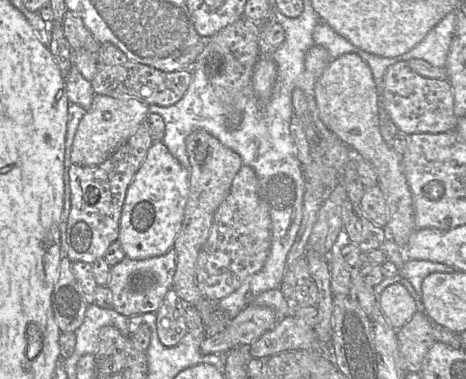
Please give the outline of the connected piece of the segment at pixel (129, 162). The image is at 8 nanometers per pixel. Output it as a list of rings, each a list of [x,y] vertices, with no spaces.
[[[147,122],[140,123],[129,140],[106,161],[96,166],[73,164],[69,168],[71,208],[67,219],[68,259],[92,264],[104,258],[108,247],[119,238],[120,217],[127,189],[144,162],[153,140]]]

